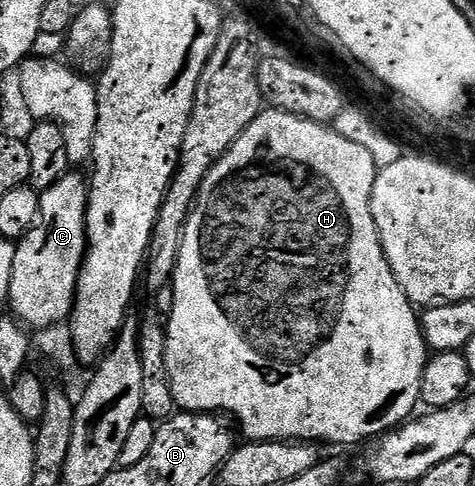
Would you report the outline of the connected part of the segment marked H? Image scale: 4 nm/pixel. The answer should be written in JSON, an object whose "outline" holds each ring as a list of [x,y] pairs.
{"outline":[[[270,107],[264,108],[259,117],[253,119],[253,123],[249,123],[246,131],[229,147],[227,154],[213,166],[199,188],[195,205],[192,207],[189,219],[183,228],[181,251],[179,252],[173,278],[175,294],[171,297],[171,318],[166,318],[165,321],[169,383],[173,391],[173,399],[180,410],[188,413],[214,413],[219,415],[232,413],[239,420],[239,425],[243,428],[244,438],[247,441],[301,441],[304,443],[324,443],[323,441],[328,441],[331,445],[355,445],[358,441],[369,440],[370,437],[376,436],[375,438],[378,438],[380,435],[386,435],[391,430],[399,428],[416,412],[416,410],[414,411],[415,404],[418,406],[421,401],[421,383],[423,382],[423,372],[429,360],[429,350],[427,341],[423,338],[420,314],[417,312],[416,306],[412,305],[409,298],[405,295],[401,283],[397,283],[397,279],[387,262],[383,243],[379,238],[379,231],[373,217],[373,207],[371,206],[376,172],[377,166],[373,155],[369,151],[365,151],[365,147],[361,147],[357,143],[342,137],[330,124],[322,121],[310,121],[308,117],[298,117],[292,113],[286,113],[280,109],[272,109]]]}

